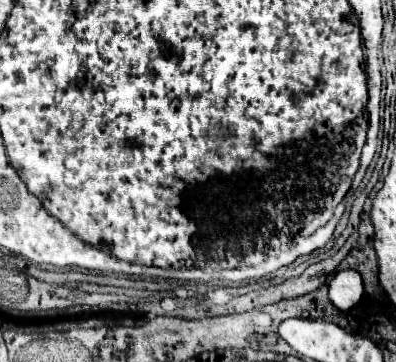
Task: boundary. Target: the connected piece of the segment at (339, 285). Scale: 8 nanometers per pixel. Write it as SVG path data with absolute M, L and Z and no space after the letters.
M339 270L329 283L329 298L341 312L348 312L362 302L364 297L363 280L356 270Z

